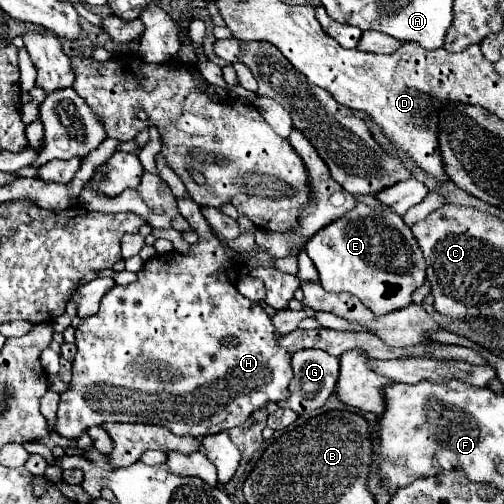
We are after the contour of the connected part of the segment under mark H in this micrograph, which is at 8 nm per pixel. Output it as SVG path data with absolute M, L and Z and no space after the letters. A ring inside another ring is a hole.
M192 198L178 200L178 210L200 236L198 242L190 246L190 252L180 254L172 250L168 254L154 254L138 270L136 282L114 286L102 298L98 314L80 320L76 328L78 352L72 362L70 386L60 394L56 432L64 438L78 438L90 426L102 424L114 442L110 454L114 468L126 468L134 464L142 452L154 448L192 454L200 450L200 436L240 426L254 410L264 408L268 402L288 398L288 384L292 380L290 354L278 346L274 326L262 306L236 290L240 276L240 264L234 260L236 252L214 236L200 206ZM140 358L144 360L144 368L150 366L150 370L146 370L150 374L140 372Z

